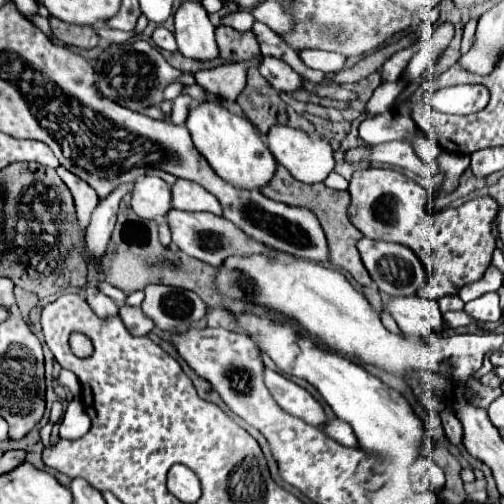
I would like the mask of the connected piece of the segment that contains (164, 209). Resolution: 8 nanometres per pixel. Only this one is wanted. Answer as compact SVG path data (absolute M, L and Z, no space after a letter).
M140 177L132 189L132 209L142 219L164 217L170 209L170 185L160 177Z

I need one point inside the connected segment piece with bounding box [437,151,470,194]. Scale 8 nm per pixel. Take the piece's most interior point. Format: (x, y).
(450, 164)

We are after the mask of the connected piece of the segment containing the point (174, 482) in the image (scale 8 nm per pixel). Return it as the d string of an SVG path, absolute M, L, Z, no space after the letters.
M172 465L168 473L168 489L178 495L184 503L194 503L200 499L200 479L186 465Z

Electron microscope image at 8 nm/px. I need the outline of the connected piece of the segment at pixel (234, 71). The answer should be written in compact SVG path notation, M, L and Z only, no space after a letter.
M258 55L246 61L236 61L236 63L228 63L228 65L220 65L214 69L206 69L206 71L198 71L194 77L198 81L198 85L202 85L204 89L208 89L210 93L216 93L224 99L234 101L238 97L238 93L246 87L246 73L250 67L254 67L258 63Z

